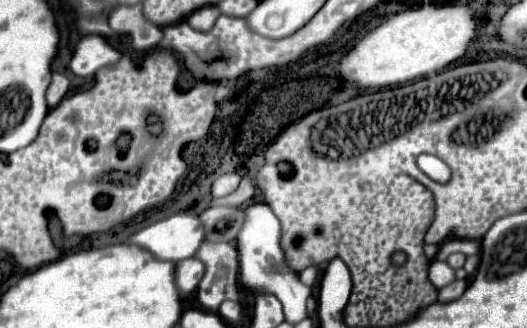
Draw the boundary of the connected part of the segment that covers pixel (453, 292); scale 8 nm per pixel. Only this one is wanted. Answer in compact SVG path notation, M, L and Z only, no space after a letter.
M455 280L455 282L451 282L449 286L445 286L445 288L439 290L439 302L457 300L457 298L465 292L465 288L467 288L467 282L465 282L465 280Z

